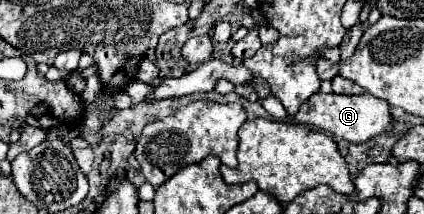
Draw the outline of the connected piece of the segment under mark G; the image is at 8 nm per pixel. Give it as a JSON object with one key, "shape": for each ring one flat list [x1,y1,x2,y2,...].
{"shape":[[316,93,310,97,300,111,294,117,298,123,310,125,310,127,320,127,320,131,332,133,340,139,346,139,350,143,364,143,376,135,380,135,388,125,390,125,390,107,386,101,380,101,378,97,372,97,370,93,362,95,324,95]]}

